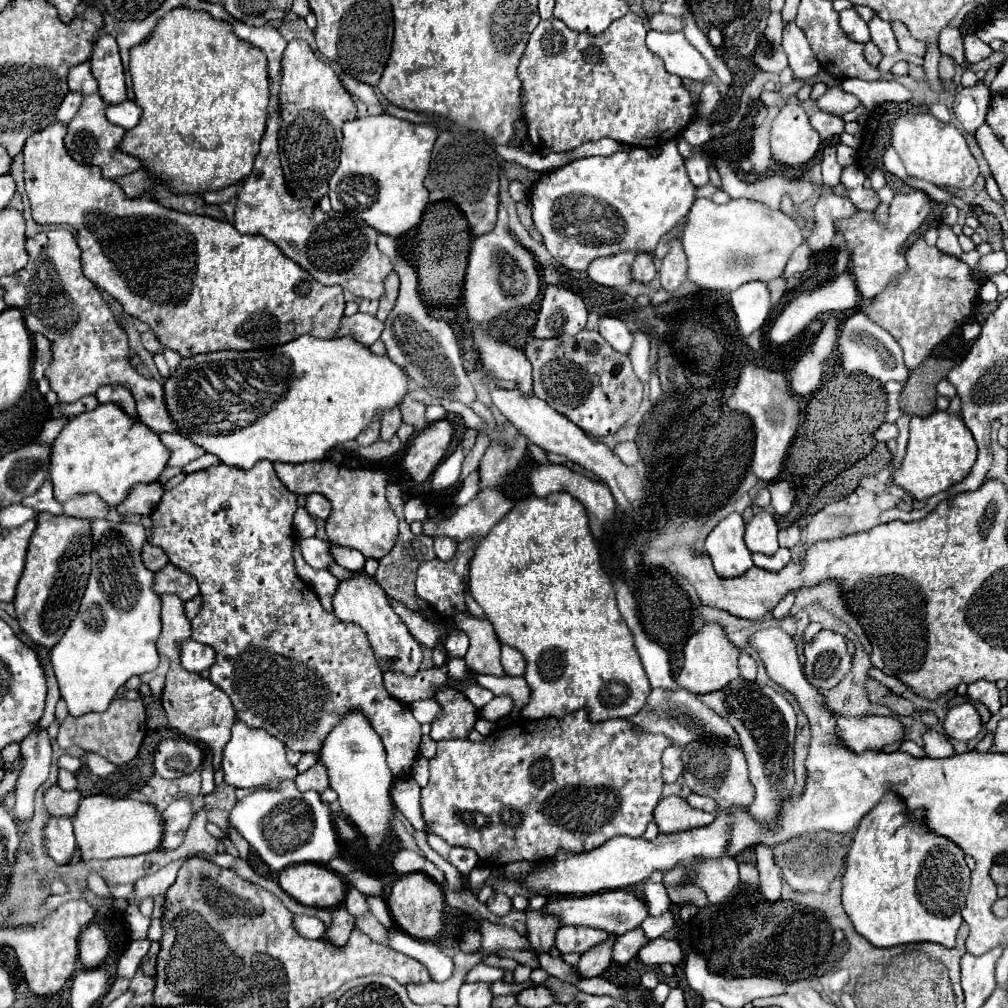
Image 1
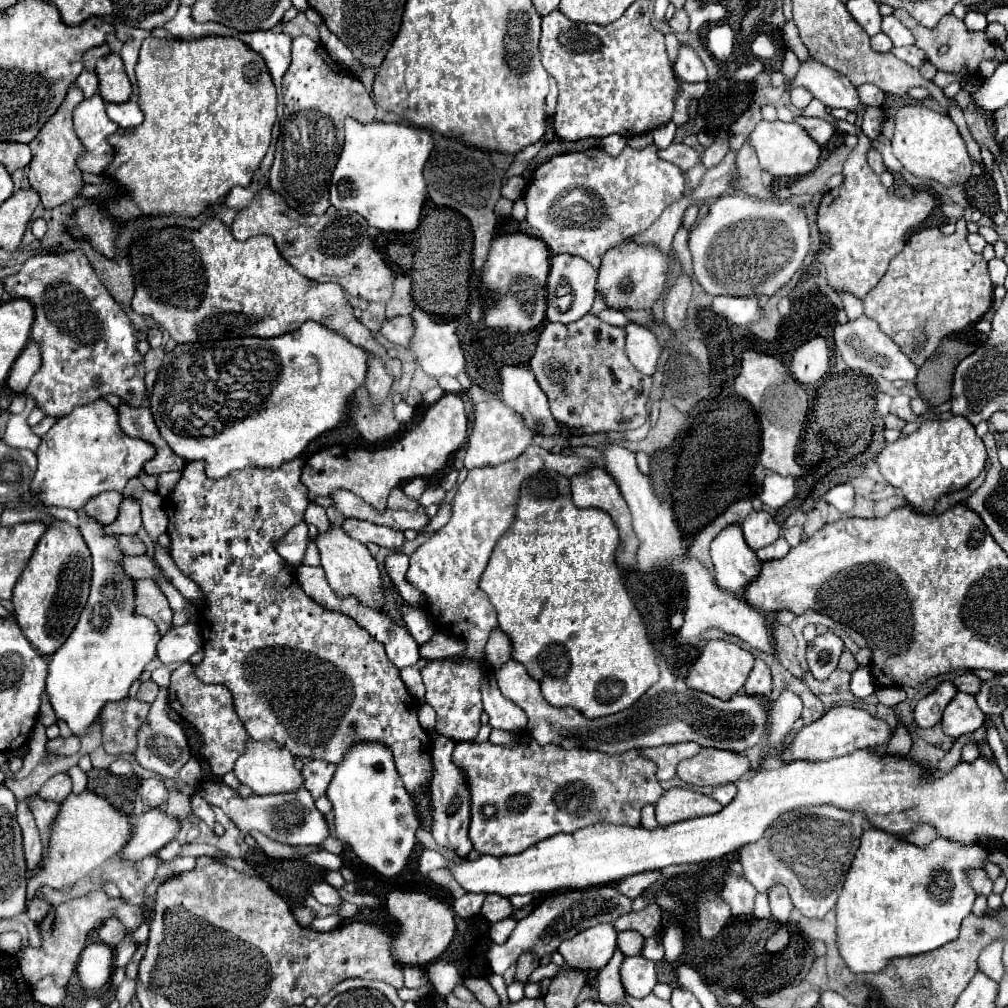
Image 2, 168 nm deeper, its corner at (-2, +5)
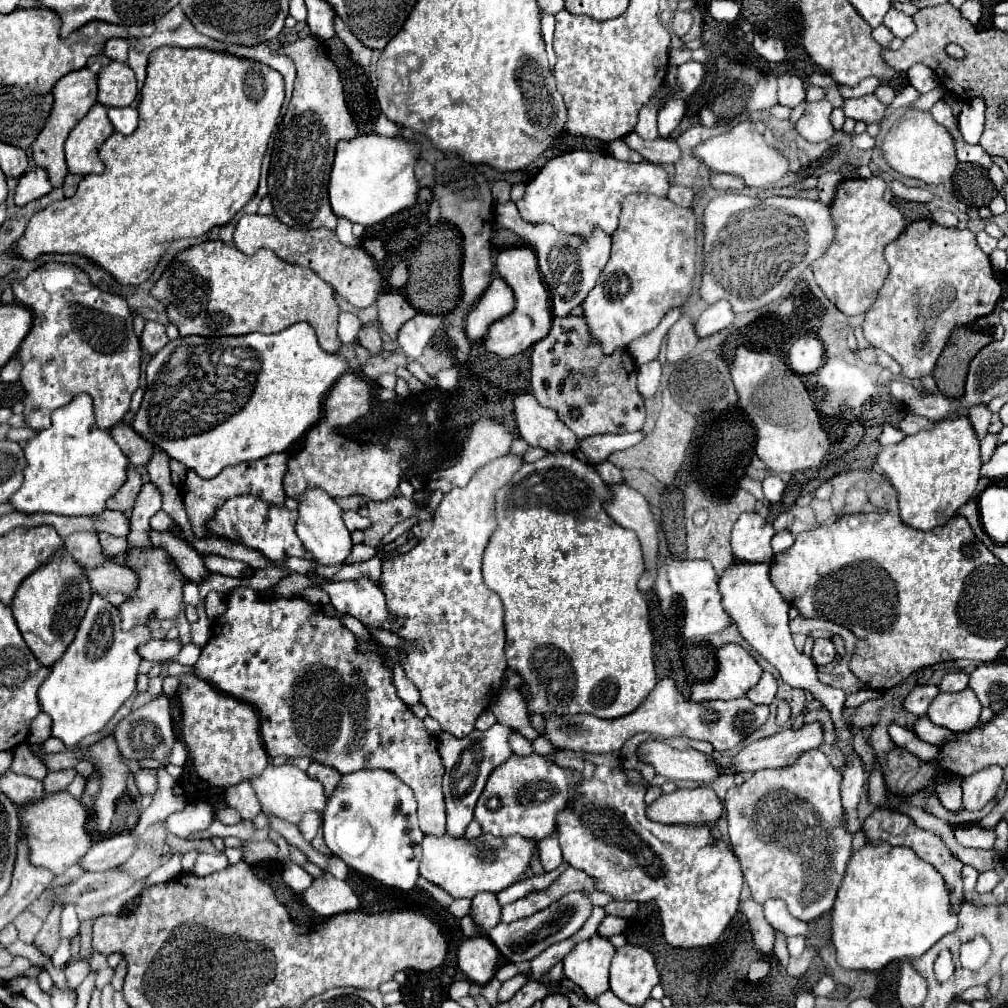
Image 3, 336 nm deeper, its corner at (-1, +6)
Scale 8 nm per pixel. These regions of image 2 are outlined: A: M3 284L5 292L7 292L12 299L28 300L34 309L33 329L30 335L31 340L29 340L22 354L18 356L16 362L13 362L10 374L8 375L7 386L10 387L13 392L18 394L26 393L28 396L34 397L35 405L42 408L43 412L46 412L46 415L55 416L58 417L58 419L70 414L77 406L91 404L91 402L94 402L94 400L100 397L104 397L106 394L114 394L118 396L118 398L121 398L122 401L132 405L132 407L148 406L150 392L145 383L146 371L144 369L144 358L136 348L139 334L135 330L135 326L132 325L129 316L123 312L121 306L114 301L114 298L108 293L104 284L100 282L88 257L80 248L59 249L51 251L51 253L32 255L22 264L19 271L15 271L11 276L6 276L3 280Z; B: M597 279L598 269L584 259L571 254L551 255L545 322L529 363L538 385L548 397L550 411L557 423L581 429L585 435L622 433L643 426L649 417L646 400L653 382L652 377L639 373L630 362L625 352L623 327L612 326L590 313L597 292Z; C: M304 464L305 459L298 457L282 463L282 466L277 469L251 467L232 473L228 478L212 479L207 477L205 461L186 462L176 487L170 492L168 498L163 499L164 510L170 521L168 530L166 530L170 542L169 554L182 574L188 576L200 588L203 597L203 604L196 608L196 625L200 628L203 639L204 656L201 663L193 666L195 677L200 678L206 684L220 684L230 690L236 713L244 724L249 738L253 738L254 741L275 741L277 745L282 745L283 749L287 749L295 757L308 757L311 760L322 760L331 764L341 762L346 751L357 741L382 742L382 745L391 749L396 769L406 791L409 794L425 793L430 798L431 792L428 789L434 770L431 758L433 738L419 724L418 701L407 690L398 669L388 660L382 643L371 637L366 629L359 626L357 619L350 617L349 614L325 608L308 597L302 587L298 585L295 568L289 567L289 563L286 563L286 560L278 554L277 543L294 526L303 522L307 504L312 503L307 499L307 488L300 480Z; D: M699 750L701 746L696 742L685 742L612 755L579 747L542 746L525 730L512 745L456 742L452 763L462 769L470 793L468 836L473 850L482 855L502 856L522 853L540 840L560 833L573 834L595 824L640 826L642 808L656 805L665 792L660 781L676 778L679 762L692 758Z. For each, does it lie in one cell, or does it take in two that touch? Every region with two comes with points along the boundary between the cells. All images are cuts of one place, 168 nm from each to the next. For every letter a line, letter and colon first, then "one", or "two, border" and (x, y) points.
A: two, border (31, 339), (40, 347), (40, 365), (25, 388), (25, 392)
B: two, border (589, 313), (567, 323), (560, 323), (558, 321), (545, 322)
C: one
D: two, border (642, 750), (657, 765), (655, 777), (659, 781)

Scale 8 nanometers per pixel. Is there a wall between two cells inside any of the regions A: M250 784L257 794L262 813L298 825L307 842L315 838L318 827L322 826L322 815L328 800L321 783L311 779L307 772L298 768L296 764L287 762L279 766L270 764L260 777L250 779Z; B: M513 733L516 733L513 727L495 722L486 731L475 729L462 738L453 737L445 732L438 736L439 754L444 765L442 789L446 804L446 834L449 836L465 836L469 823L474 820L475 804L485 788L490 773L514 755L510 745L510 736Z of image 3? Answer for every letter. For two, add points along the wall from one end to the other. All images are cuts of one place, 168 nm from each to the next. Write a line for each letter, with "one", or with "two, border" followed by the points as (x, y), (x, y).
A: two, border (321, 816), (316, 811), (308, 812), (299, 825)
B: one

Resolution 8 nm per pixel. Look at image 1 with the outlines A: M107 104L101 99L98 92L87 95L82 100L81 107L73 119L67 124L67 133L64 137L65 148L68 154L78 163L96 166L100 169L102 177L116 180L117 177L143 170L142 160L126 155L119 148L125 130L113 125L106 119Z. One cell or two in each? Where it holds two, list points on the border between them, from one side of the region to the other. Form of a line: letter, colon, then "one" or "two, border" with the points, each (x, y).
A: one

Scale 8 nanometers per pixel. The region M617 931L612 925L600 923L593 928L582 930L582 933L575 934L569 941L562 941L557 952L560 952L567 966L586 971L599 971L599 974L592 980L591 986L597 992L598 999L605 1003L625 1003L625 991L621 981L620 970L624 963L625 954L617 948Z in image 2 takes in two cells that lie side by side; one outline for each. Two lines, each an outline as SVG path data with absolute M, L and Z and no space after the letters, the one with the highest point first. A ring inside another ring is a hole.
M600 923L582 930L569 941L562 941L560 952L567 966L586 971L599 971L606 966L617 947L617 931L612 925Z
M616 947L614 955L599 974L592 980L591 986L597 992L598 999L605 1003L625 1003L625 991L621 981L620 970L625 954Z

